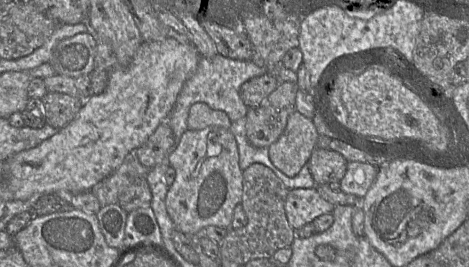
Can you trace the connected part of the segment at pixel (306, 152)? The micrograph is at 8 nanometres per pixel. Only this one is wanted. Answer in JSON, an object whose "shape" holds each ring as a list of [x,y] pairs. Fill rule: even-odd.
{"shape":[[[295,110],[282,135],[269,146],[269,157],[280,171],[294,177],[317,148],[319,136],[313,120]]]}

